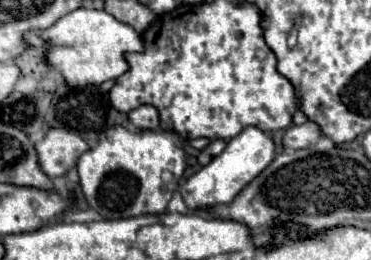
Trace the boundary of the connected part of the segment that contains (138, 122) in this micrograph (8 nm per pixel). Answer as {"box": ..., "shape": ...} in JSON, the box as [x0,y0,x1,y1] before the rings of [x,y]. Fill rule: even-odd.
{"box":[129,105,159,129],"shape":[[[141,105],[129,113],[129,121],[137,129],[159,129],[159,115],[153,105]]]}

